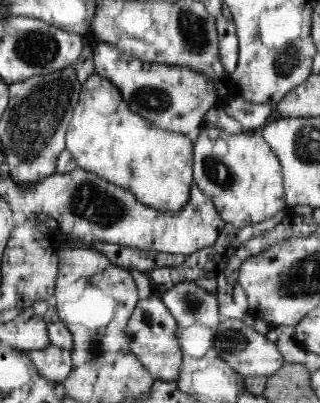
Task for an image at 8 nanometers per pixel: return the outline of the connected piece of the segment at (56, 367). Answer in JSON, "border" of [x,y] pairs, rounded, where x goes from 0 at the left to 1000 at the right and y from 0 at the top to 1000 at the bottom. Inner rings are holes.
{"border":[[[159,856],[138,868],[91,871],[78,878],[91,878],[103,908],[138,933],[141,943],[166,943],[191,953],[216,938],[225,918],[219,868]]]}

